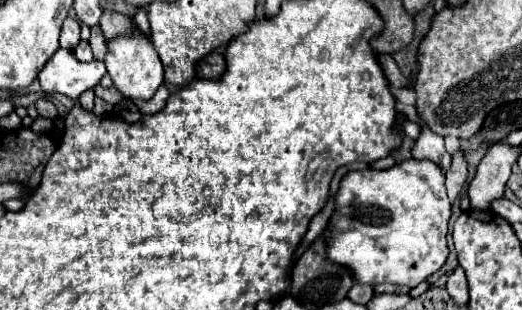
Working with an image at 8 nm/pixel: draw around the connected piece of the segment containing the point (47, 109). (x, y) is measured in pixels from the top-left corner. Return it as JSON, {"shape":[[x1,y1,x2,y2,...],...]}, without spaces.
{"shape":[[37,100,37,102,35,102,35,108,37,108,37,112,39,112,43,118,49,118,49,120,55,120,55,118,57,118,57,108,55,108,55,104,49,102,49,100]]}

